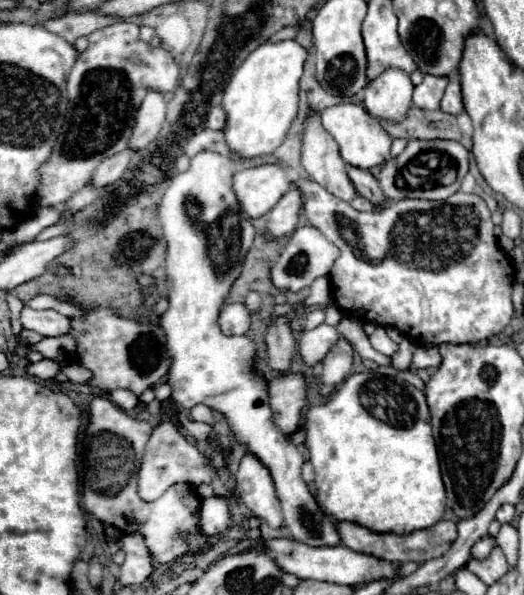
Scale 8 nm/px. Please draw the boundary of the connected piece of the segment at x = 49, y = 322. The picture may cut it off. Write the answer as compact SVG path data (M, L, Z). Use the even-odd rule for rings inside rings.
M24 305L20 321L22 321L24 329L32 329L44 337L58 337L58 335L72 331L70 319L56 313L54 309L36 311L36 309L30 309L28 305Z

